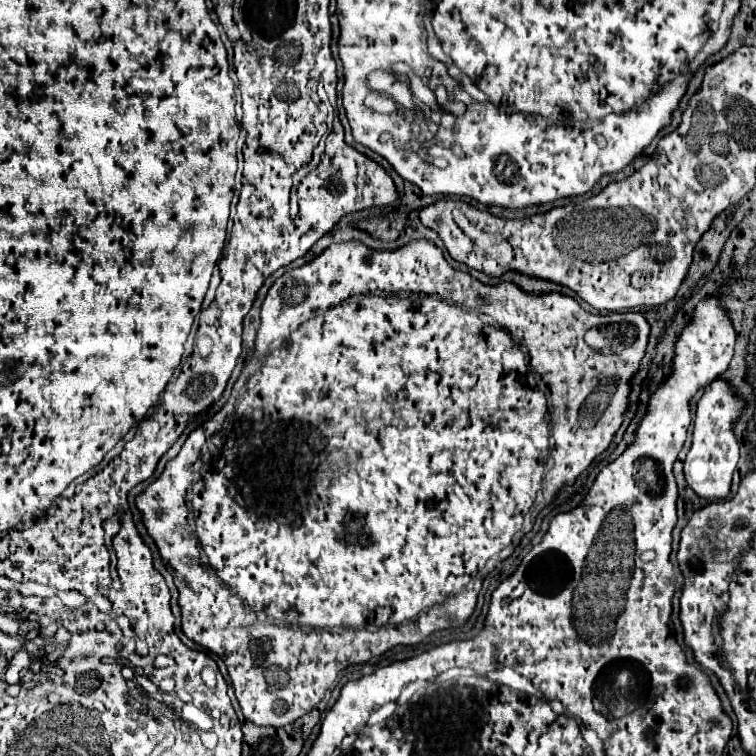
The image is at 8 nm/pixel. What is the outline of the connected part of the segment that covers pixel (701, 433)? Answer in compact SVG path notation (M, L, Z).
M716 380L706 388L704 396L696 406L696 424L694 424L694 442L684 460L684 476L688 486L700 498L726 498L730 494L732 476L738 464L740 444L732 432L734 420L742 412L742 400L732 394L732 388L724 380Z

